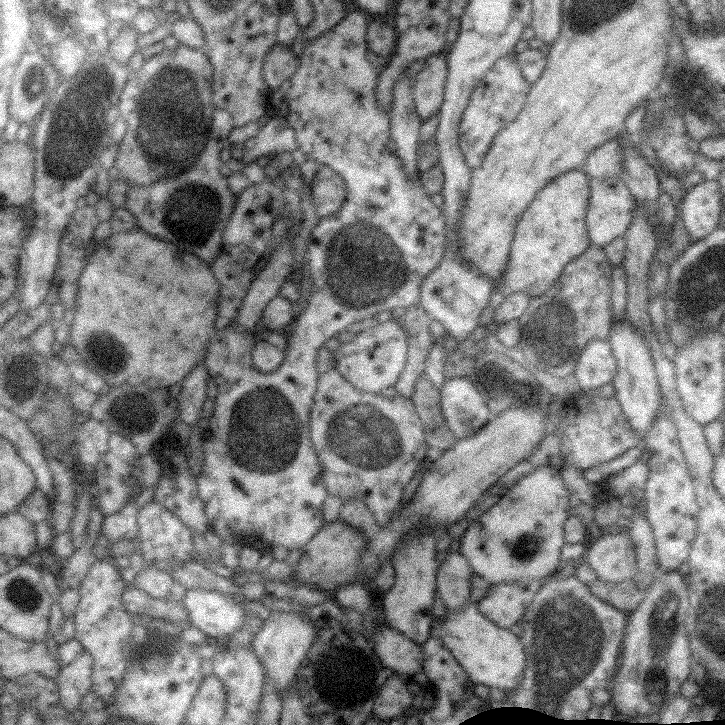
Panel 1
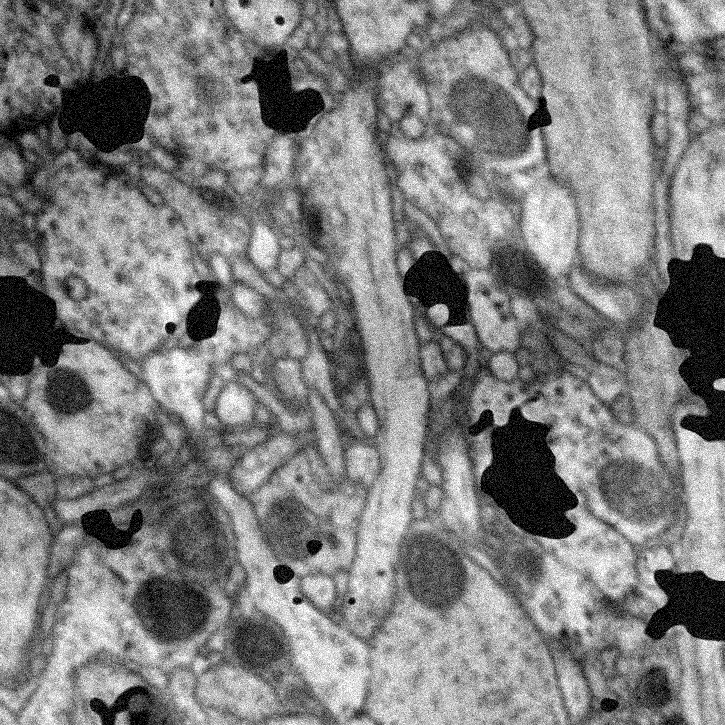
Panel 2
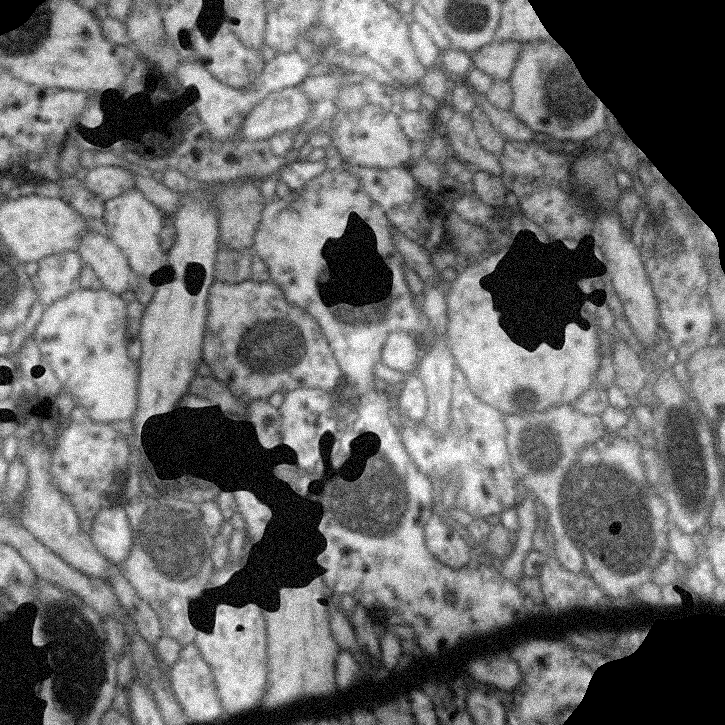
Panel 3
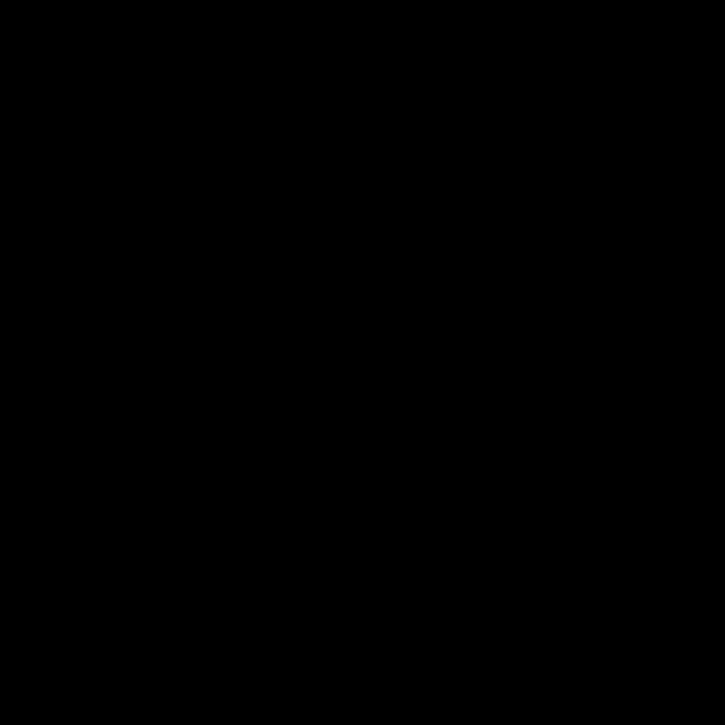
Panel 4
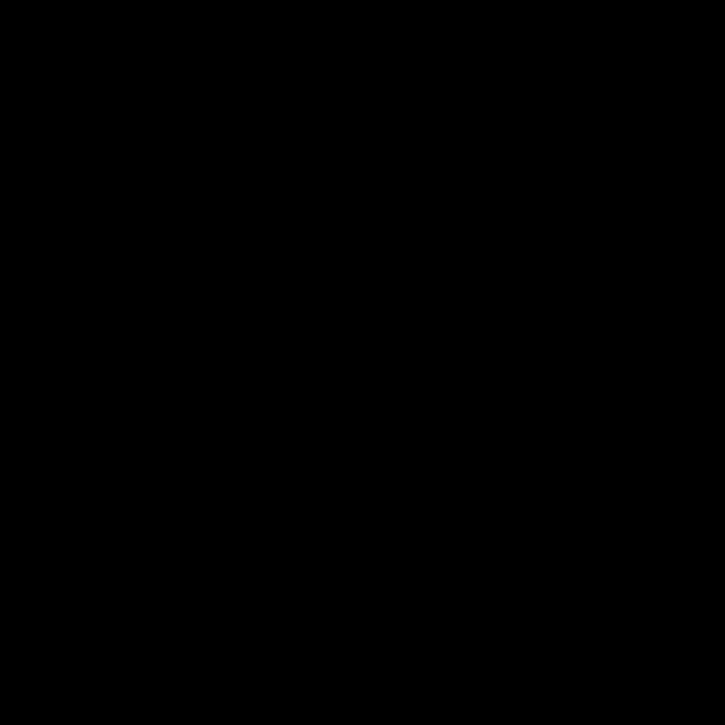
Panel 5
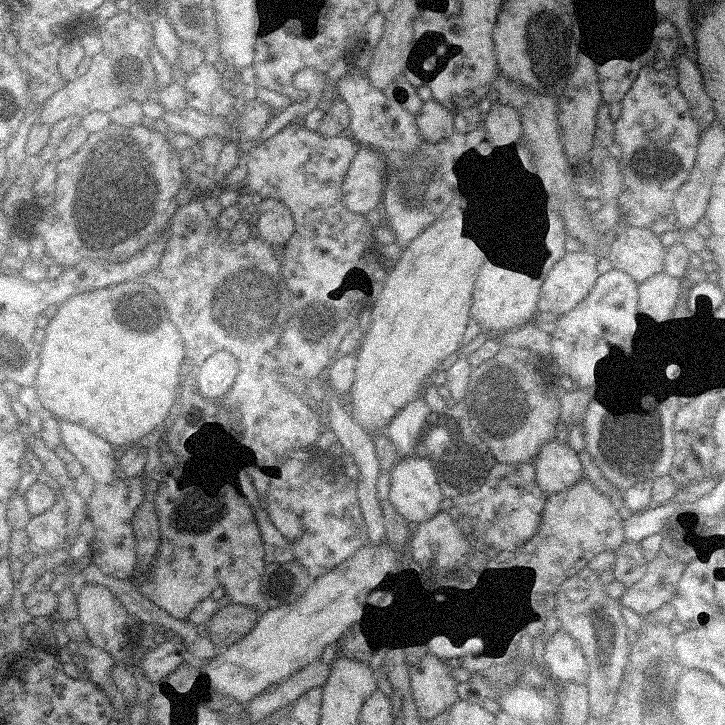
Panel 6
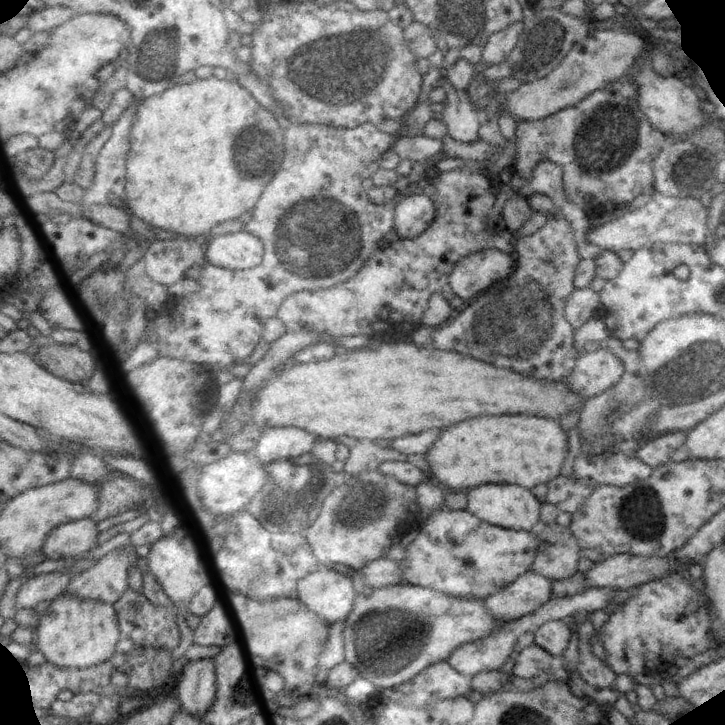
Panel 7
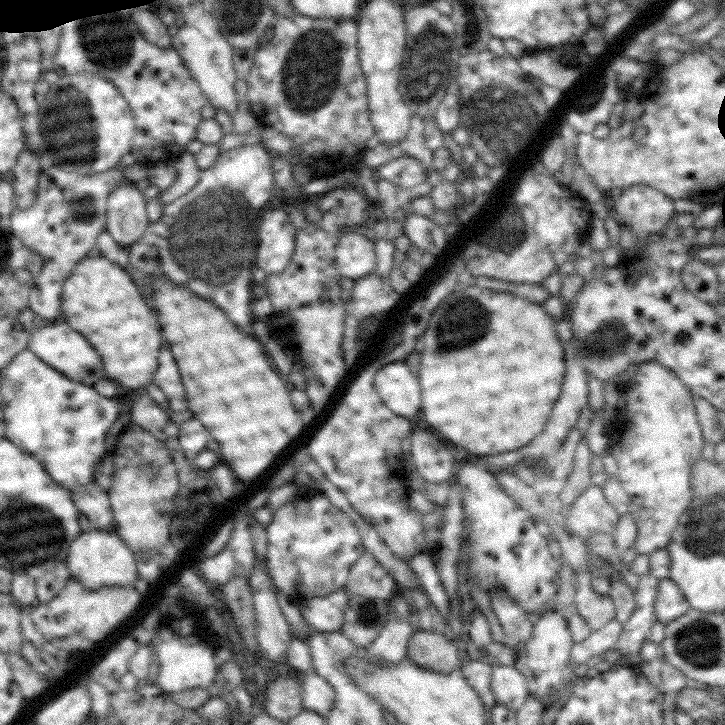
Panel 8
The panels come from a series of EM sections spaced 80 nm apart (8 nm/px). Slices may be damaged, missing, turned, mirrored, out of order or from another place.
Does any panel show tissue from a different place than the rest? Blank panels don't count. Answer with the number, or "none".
2

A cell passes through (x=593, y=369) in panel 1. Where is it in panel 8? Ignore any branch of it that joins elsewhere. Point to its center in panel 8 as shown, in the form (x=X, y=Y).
(x=97, y=559)

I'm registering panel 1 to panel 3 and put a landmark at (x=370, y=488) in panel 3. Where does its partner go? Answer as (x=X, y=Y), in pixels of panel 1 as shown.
(x=357, y=266)

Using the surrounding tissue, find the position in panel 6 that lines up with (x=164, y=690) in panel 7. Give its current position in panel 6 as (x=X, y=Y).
(x=558, y=697)

